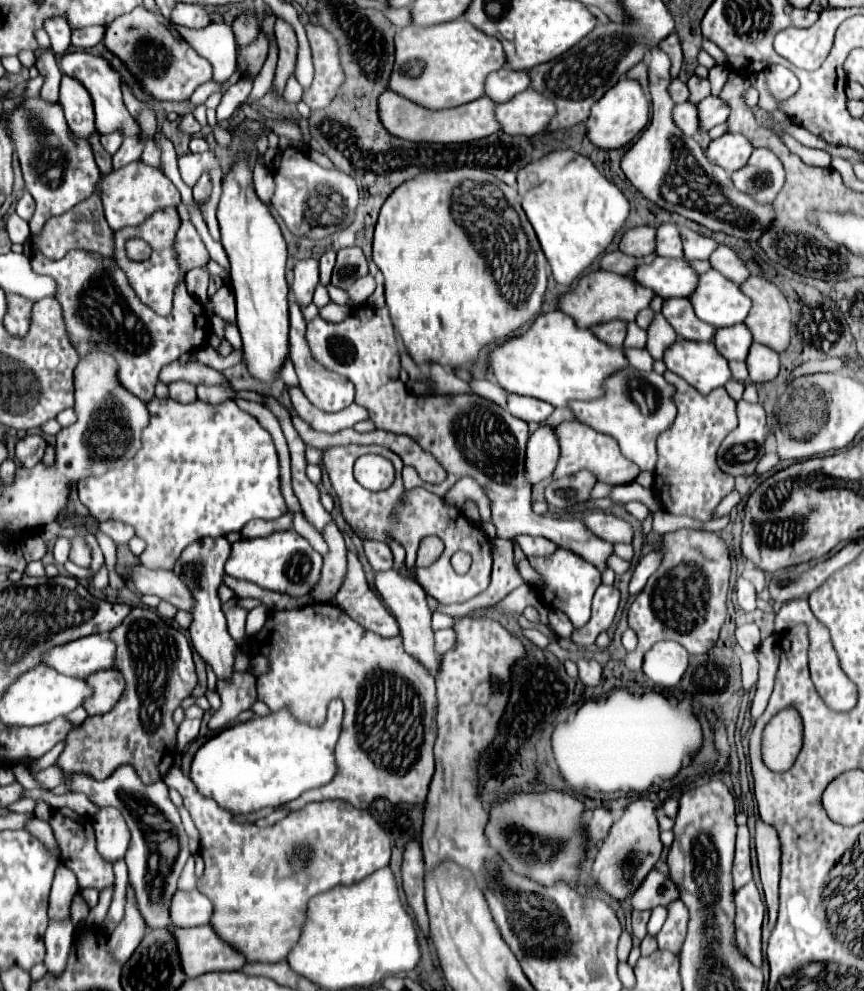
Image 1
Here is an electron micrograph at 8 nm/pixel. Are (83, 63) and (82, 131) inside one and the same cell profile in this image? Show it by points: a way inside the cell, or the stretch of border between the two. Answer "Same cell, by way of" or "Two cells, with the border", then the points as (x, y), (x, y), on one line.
Two cells, with the border (62, 75), (67, 75), (80, 81), (90, 94), (95, 111), (97, 132)

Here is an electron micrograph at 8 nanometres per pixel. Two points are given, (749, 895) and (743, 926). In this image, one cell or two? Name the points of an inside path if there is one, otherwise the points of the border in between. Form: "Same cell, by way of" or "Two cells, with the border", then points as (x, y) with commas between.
Same cell, by way of (748, 924)

